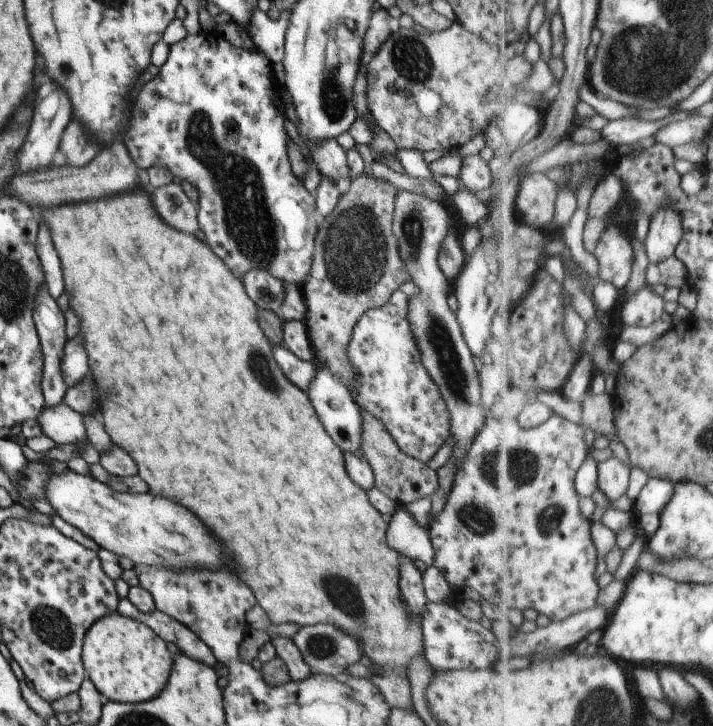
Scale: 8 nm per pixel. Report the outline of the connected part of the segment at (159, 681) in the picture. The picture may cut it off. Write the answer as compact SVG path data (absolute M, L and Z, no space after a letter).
M118 611L90 625L83 642L83 665L87 677L109 701L136 704L156 698L164 690L172 672L173 656L149 626L122 616Z

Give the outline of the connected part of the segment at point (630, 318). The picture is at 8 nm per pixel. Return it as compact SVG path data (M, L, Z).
M646 284L644 290L630 296L621 303L619 315L625 326L649 327L662 320L666 312L666 300L654 290L652 284Z

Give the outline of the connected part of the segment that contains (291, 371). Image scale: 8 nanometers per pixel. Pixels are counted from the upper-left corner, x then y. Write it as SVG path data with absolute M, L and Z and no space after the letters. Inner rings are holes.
M273 346L272 352L274 352L274 360L282 372L288 376L288 380L291 380L292 384L298 386L302 392L307 393L308 386L312 384L312 378L316 372L314 361L300 360L285 346Z

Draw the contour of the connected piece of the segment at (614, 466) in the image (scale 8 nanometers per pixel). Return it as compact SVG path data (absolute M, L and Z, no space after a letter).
M614 455L611 459L600 461L599 488L606 492L612 502L624 496L630 488L632 465Z

